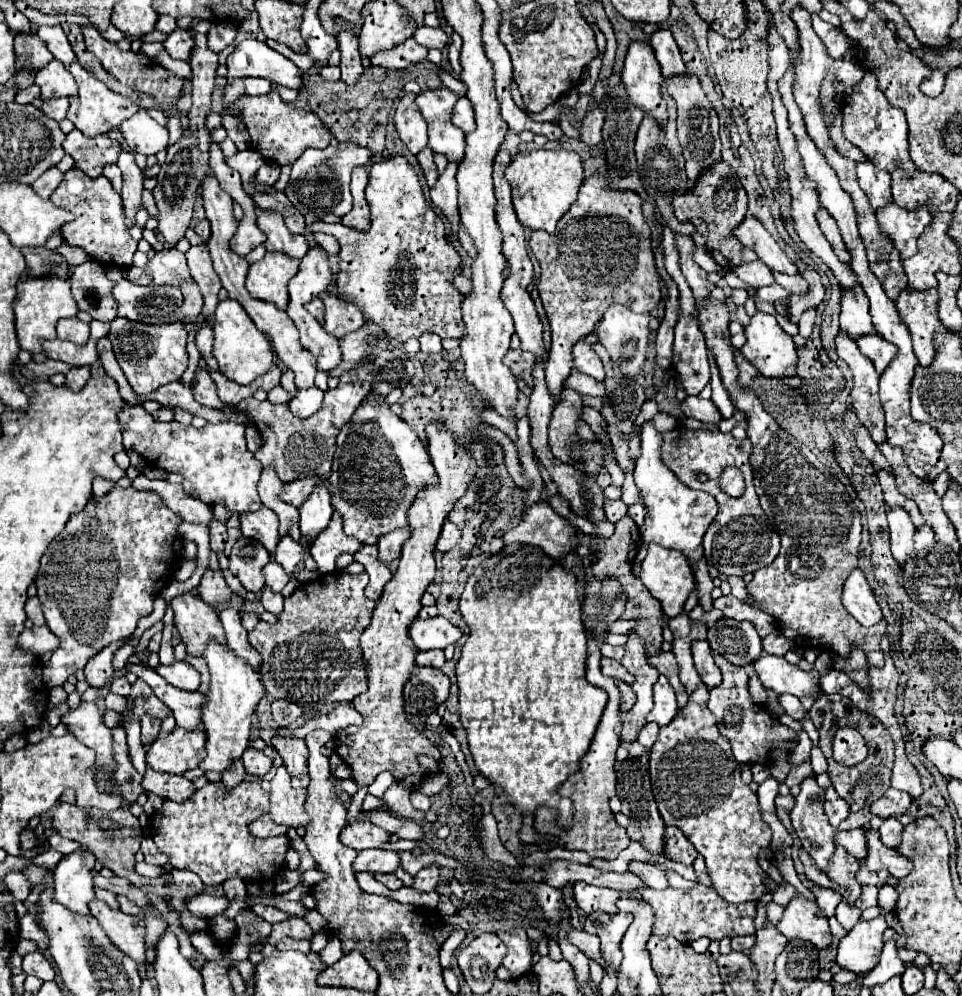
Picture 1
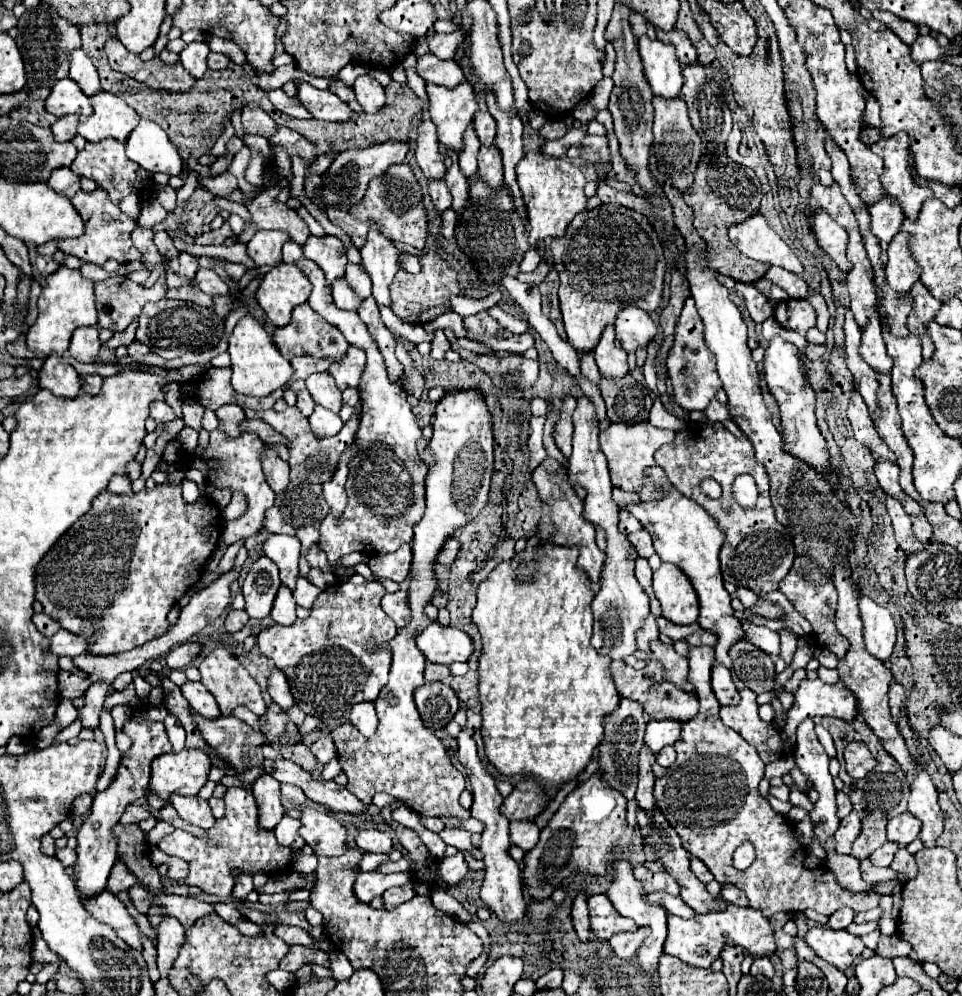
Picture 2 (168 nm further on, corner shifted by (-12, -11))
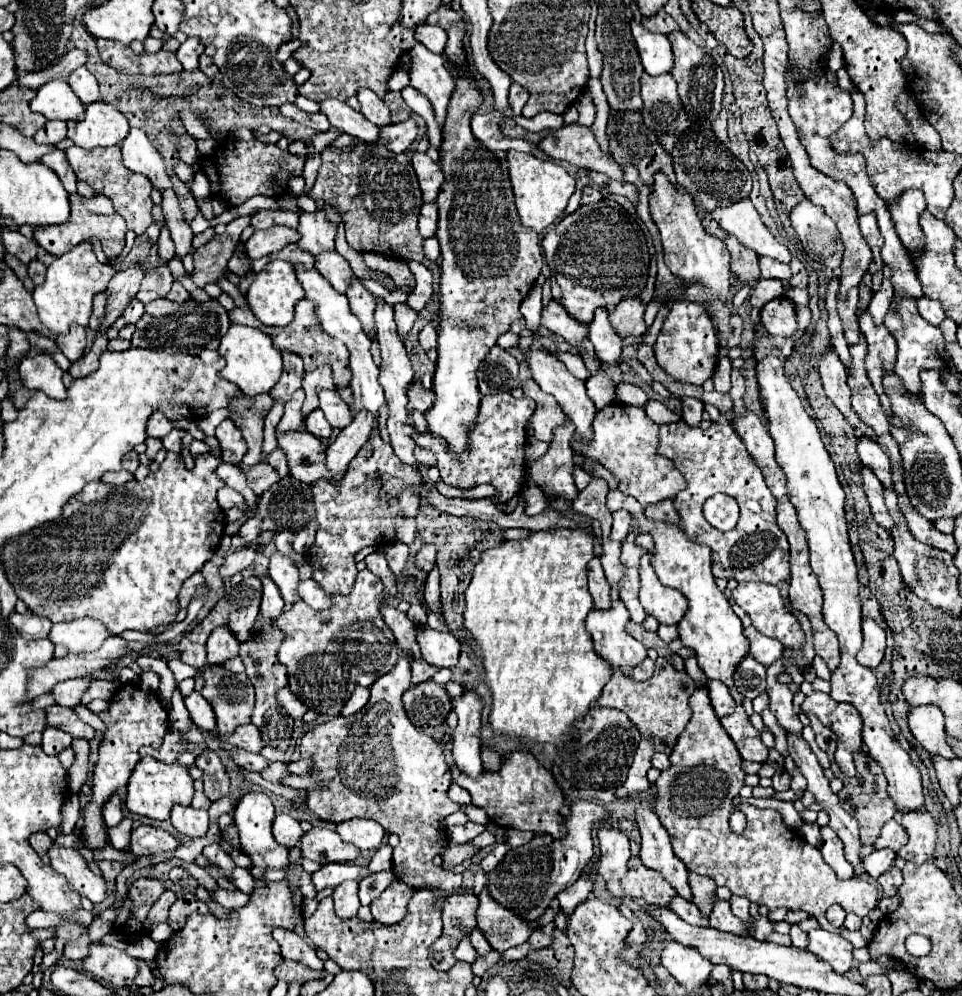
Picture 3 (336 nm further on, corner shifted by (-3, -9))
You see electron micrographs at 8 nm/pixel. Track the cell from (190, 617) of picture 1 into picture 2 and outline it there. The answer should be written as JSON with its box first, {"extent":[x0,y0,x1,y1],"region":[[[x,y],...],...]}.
{"extent":[198,644,266,716],"region":[[[216,644],[210,650],[210,654],[204,656],[204,660],[198,666],[198,670],[200,670],[200,676],[202,676],[202,684],[214,694],[214,698],[216,698],[216,702],[220,706],[220,712],[224,716],[228,716],[232,712],[232,708],[236,708],[236,706],[246,706],[248,710],[252,710],[258,716],[262,716],[266,712],[264,700],[262,700],[262,694],[260,694],[260,686],[248,674],[248,670],[240,664],[240,660],[232,654],[230,646]]]}

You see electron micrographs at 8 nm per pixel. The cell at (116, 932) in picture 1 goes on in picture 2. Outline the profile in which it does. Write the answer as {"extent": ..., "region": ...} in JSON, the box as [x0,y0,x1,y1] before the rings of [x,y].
{"extent":[84,892,142,952],"region":[[[104,892],[102,896],[96,896],[90,900],[90,904],[84,904],[86,910],[100,922],[106,922],[112,926],[112,930],[134,950],[142,952],[142,932],[134,918],[126,912],[124,904],[114,896]]]}

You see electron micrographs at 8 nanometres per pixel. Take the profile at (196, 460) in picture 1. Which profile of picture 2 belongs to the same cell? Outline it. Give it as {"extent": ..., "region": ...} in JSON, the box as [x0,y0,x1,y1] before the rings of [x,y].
{"extent":[182,428,274,544],"region":[[[216,428],[210,432],[210,446],[208,448],[198,444],[194,448],[194,452],[184,454],[184,458],[182,458],[188,468],[196,468],[202,472],[204,482],[208,486],[212,486],[216,490],[228,488],[230,492],[242,492],[246,496],[248,510],[240,518],[236,518],[224,526],[224,540],[228,544],[234,544],[238,540],[246,540],[252,534],[260,532],[264,528],[266,510],[274,506],[274,492],[270,490],[270,486],[264,478],[264,472],[262,472],[262,448],[264,448],[264,442],[256,434],[242,432],[242,436],[230,438],[230,436],[226,436],[226,432]]]}

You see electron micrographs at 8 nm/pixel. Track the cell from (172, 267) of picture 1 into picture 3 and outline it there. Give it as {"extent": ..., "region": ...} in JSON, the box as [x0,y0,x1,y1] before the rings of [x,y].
{"extent":[163,188,193,258],"region":[[[173,188],[169,190],[163,190],[163,214],[165,214],[165,222],[167,222],[167,228],[171,232],[171,238],[175,242],[175,248],[177,248],[177,258],[183,258],[189,248],[191,248],[191,240],[193,240],[193,232],[183,216],[183,210],[177,202],[177,196],[173,192]]]}

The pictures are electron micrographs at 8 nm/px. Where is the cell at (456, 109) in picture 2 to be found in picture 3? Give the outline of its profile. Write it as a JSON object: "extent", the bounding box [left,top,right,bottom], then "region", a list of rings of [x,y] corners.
{"extent":[411,44,455,126],"region":[[[415,44],[411,50],[411,86],[425,94],[435,110],[435,118],[439,126],[445,122],[445,112],[449,98],[455,90],[455,78],[445,68],[445,60],[441,54],[431,54],[421,44]]]}

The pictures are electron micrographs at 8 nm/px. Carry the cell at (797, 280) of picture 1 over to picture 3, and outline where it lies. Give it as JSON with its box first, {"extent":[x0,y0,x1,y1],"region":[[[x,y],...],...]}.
{"extent":[759,256,791,282],"region":[[[759,256],[759,268],[761,268],[761,278],[779,278],[783,282],[787,282],[791,278],[789,266],[775,260],[775,258]]]}

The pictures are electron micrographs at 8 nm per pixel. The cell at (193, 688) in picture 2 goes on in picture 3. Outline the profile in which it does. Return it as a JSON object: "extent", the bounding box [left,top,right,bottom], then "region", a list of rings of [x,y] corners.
{"extent":[185,692,215,732],"region":[[[193,692],[191,696],[185,698],[185,706],[191,714],[191,720],[197,728],[201,728],[203,732],[213,732],[215,730],[215,712],[211,708],[211,704],[201,696],[201,692]]]}

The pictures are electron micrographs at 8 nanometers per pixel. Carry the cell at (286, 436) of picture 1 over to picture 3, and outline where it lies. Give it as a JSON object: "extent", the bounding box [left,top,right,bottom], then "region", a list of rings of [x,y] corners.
{"extent":[345,276,375,338],"region":[[[355,276],[351,280],[351,286],[347,288],[345,296],[349,298],[353,314],[361,320],[365,332],[369,338],[375,338],[375,322],[373,322],[373,310],[375,310],[375,296],[363,286],[363,282]]]}

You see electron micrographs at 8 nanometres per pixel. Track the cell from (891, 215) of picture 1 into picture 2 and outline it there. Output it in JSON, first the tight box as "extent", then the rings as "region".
{"extent":[886,232,920,294],"region":[[[898,232],[888,248],[886,282],[898,294],[906,294],[920,276],[920,264],[912,256],[910,240],[912,236],[908,232]]]}

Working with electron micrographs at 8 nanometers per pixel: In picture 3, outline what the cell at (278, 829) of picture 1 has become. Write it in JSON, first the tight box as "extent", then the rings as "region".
{"extent":[273,814,303,848],"region":[[[279,814],[279,816],[275,816],[275,822],[273,822],[273,836],[279,844],[293,848],[299,844],[303,830],[301,830],[299,820],[291,818],[289,814]]]}

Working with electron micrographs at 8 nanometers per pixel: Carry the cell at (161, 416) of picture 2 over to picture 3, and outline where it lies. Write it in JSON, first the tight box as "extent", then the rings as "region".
{"extent":[147,412,173,438],"region":[[[155,412],[155,414],[149,418],[149,424],[147,424],[147,436],[149,436],[149,438],[163,438],[163,436],[167,436],[171,430],[173,430],[173,424],[163,416],[163,412]]]}

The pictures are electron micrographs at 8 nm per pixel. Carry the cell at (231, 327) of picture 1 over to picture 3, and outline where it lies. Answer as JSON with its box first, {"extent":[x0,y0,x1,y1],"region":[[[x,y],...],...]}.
{"extent":[217,324,283,396],"region":[[[231,324],[229,332],[221,338],[221,346],[217,350],[225,360],[225,368],[221,370],[221,376],[229,382],[233,382],[243,394],[247,396],[257,396],[257,394],[265,394],[269,392],[283,370],[283,360],[281,360],[281,352],[277,348],[273,348],[273,342],[267,334],[263,334],[261,330],[255,328],[247,328],[241,324]]]}

